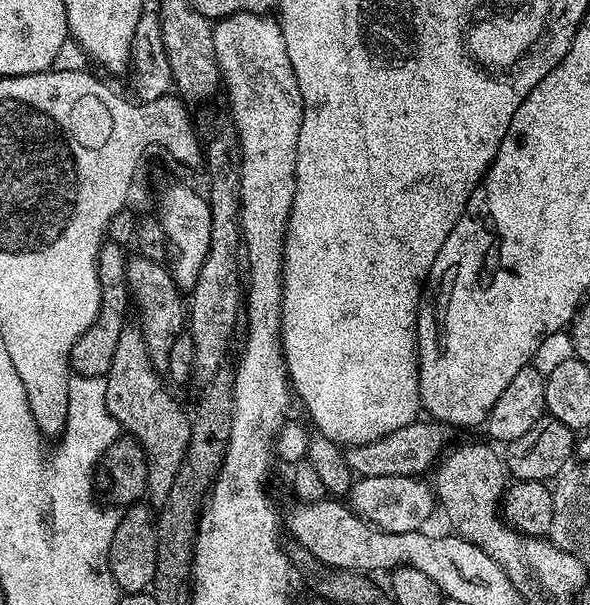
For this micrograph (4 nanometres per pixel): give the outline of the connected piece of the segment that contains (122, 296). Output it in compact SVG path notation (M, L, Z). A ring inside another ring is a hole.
M105 241L100 247L100 289L102 291L102 305L100 314L89 330L74 344L70 366L77 374L86 377L103 378L108 373L110 364L114 360L114 352L118 348L118 336L122 336L122 328L126 325L124 318L130 307L130 293L127 280L127 264L125 247L112 241Z

